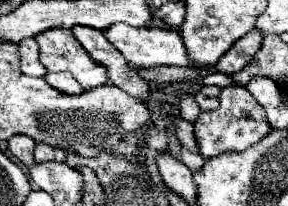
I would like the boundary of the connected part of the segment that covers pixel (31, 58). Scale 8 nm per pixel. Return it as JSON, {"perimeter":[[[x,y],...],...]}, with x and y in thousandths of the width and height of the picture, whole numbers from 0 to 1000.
{"perimeter":[[[90,184],[69,204],[69,340],[83,369],[153,379],[160,340],[132,291],[132,214],[118,184]]]}

